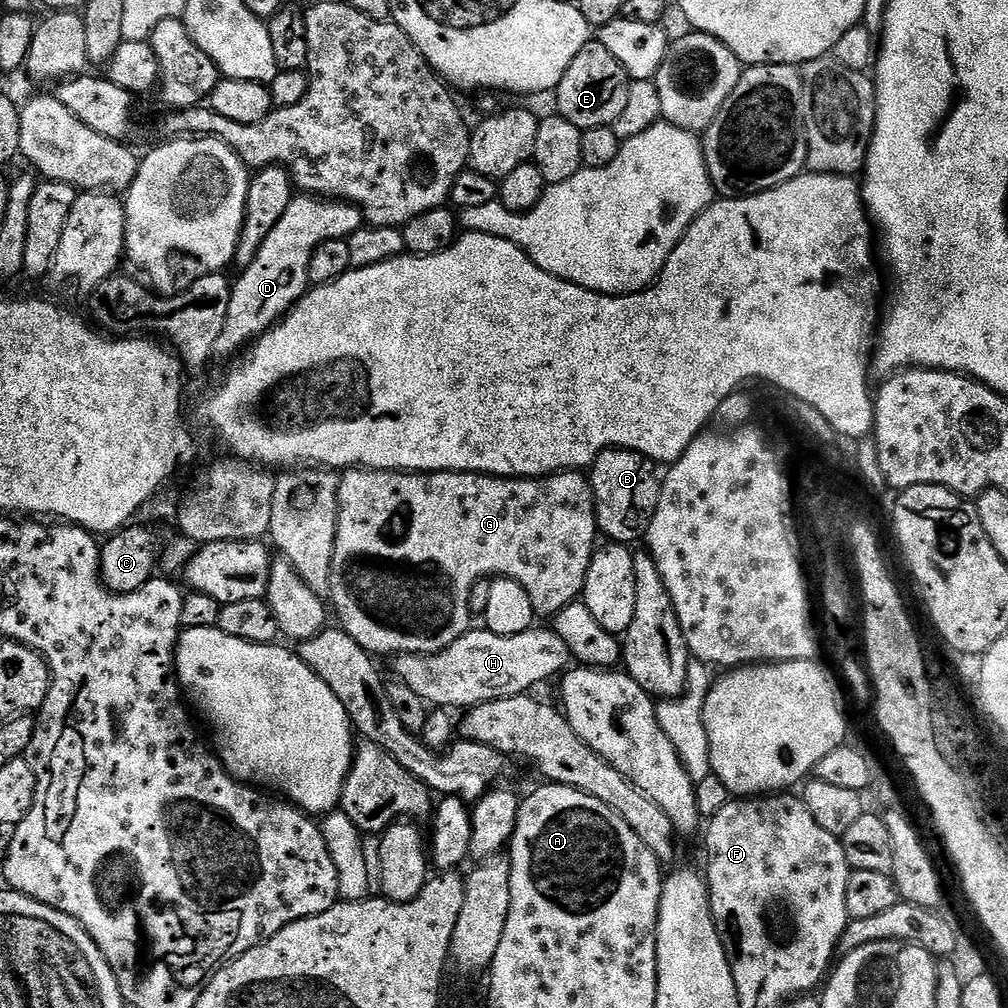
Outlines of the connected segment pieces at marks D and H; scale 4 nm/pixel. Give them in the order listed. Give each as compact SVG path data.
M311 194L293 195L290 206L286 206L286 214L278 218L278 226L270 230L250 266L242 269L240 277L235 277L230 294L230 310L226 310L226 326L222 326L215 355L235 357L264 332L269 332L280 323L309 291L310 254L314 254L322 242L343 240L365 227L365 224L363 211L355 204Z
M533 626L512 637L487 630L469 630L441 652L429 656L402 654L395 657L391 661L391 675L406 682L406 686L410 686L410 690L429 706L440 710L467 710L482 702L531 693L535 684L551 676L559 677L573 660L566 642L548 626Z

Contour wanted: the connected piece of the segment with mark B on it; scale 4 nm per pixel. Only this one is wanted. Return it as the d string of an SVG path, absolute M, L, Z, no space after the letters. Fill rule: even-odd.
M607 448L592 463L590 479L592 481L592 493L596 503L596 526L601 533L608 535L607 539L614 544L625 546L635 545L635 540L643 541L648 534L648 527L654 518L654 510L658 510L658 498L660 497L661 473L658 471L655 460L648 459L641 452L635 452L629 448Z

